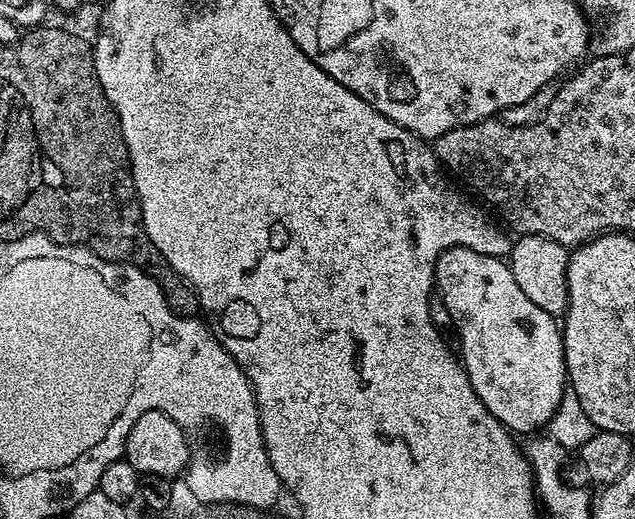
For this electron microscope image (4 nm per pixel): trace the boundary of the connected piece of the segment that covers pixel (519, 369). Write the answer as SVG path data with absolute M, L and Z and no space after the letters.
M474 247L445 249L436 259L434 287L453 317L454 335L460 338L458 355L482 405L486 405L486 409L498 417L502 426L513 433L536 433L547 428L566 394L561 324L553 315L546 313L546 309L538 309L538 305L534 305L534 301L522 293L518 281L514 281L512 268L503 258L487 255L485 251L477 251Z

